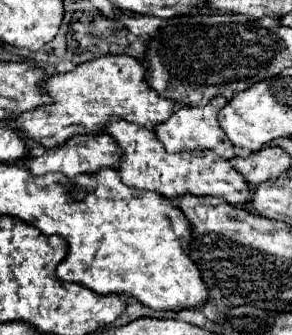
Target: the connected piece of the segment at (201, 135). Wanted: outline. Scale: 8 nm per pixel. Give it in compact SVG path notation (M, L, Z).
M216 97L214 101L210 101L206 107L190 107L184 105L178 111L174 111L174 115L164 121L162 125L156 125L156 135L158 139L164 143L164 147L170 153L182 153L182 151L214 151L218 153L222 159L232 159L238 155L236 147L232 145L232 141L226 137L226 133L222 131L220 123L218 123L218 111L228 103L226 97Z

